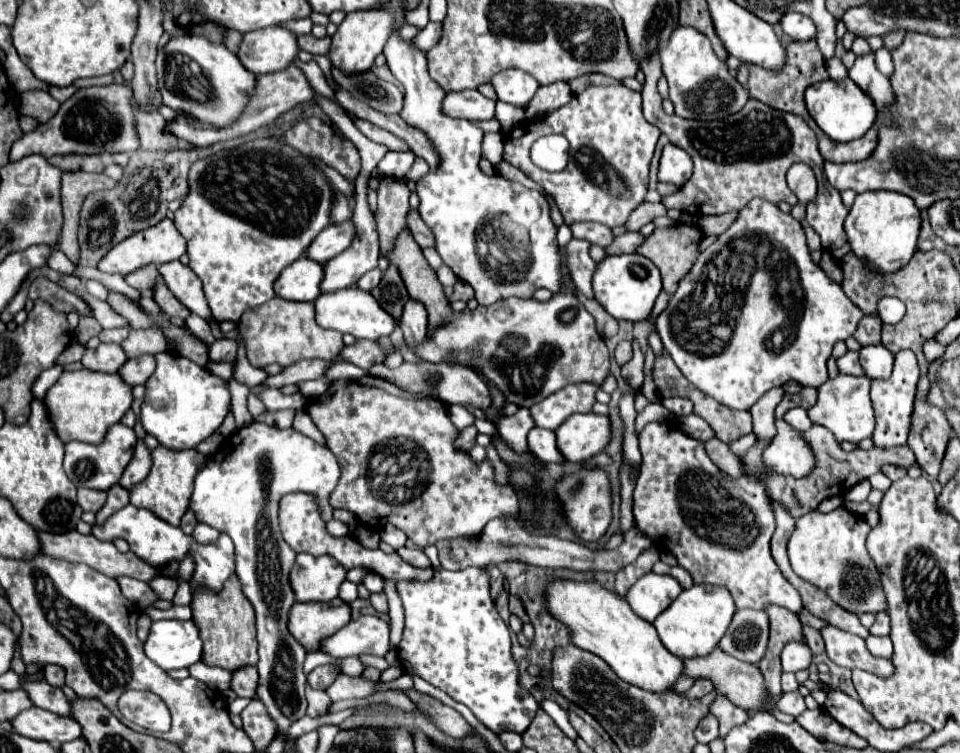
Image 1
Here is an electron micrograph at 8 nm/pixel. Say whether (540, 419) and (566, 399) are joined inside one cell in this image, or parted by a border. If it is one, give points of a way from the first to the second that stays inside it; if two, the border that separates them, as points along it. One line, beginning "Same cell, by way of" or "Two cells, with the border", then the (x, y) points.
Same cell, by way of (554, 419), (568, 404)

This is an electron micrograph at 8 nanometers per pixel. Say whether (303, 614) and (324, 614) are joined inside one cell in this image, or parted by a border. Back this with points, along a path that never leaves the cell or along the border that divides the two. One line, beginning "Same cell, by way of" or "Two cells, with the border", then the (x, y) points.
Same cell, by way of (313, 617)

